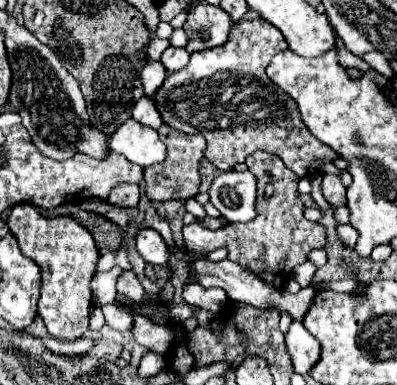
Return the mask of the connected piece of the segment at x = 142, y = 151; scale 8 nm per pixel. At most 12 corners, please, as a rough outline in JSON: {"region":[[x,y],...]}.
{"region":[[125,121],[109,147],[139,167],[165,159],[157,131]]}

